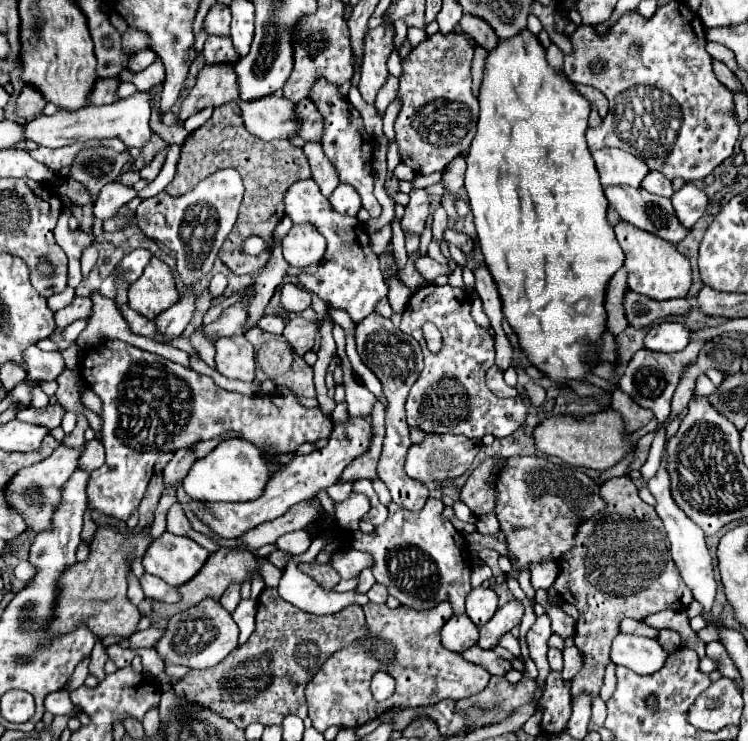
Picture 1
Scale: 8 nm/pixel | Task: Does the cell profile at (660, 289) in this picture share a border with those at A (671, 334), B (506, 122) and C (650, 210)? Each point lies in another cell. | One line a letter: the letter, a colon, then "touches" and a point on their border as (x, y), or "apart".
A: apart
B: touches (620, 246)
C: touches (648, 231)

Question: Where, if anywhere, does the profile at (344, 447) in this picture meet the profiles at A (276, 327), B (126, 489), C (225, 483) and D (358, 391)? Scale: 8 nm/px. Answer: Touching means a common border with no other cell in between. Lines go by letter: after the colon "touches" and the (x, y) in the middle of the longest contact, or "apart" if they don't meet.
A: apart
B: touches (282, 466)
C: touches (234, 502)
D: touches (360, 417)

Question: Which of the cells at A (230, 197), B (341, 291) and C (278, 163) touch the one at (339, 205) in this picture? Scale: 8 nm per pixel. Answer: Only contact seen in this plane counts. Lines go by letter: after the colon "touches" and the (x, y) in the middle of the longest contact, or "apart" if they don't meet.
A: apart
B: touches (338, 212)
C: apart

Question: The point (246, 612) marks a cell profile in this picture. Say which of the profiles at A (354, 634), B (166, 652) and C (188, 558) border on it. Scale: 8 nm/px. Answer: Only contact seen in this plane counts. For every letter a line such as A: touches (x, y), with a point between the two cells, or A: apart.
A: touches (255, 625)
B: touches (237, 626)
C: apart

